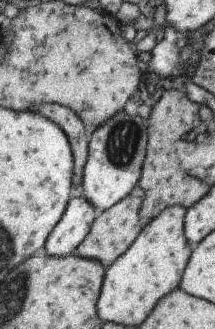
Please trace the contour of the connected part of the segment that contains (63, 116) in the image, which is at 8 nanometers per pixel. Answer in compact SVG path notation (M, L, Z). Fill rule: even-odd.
M45 106L45 110L41 110L41 114L45 114L47 118L51 118L53 122L57 122L57 126L61 126L67 132L68 139L72 143L74 158L76 159L73 185L79 186L83 182L87 158L85 122L71 108L65 108L65 106Z

